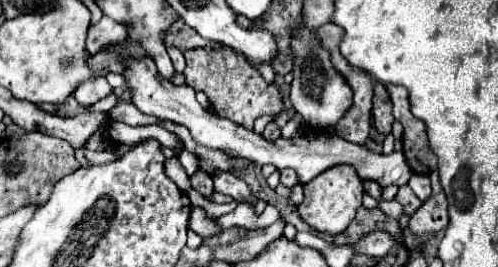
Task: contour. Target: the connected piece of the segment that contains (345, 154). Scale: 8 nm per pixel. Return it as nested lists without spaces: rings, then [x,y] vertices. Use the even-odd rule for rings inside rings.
[[[114,43],[116,53],[120,55],[120,61],[124,63],[124,79],[126,79],[126,89],[130,91],[130,101],[146,115],[156,115],[160,119],[168,119],[174,123],[180,123],[184,127],[190,129],[192,137],[206,147],[212,149],[222,149],[232,153],[234,157],[242,157],[248,159],[252,163],[260,163],[260,165],[274,165],[276,169],[294,169],[300,177],[300,183],[308,183],[312,181],[316,175],[320,175],[322,171],[336,167],[336,165],[352,165],[356,169],[356,173],[360,175],[360,179],[376,179],[382,187],[386,185],[406,185],[412,171],[406,163],[406,157],[402,151],[392,151],[390,155],[378,155],[374,151],[370,151],[366,145],[354,145],[350,141],[344,141],[342,137],[328,133],[328,135],[300,135],[300,137],[292,137],[292,139],[278,139],[274,143],[262,139],[258,133],[244,129],[228,119],[220,119],[216,115],[206,113],[200,103],[196,101],[196,93],[192,87],[188,85],[172,85],[170,81],[166,81],[164,77],[160,77],[160,73],[156,71],[154,61],[150,61],[148,57],[140,57],[134,59],[120,43]]]

